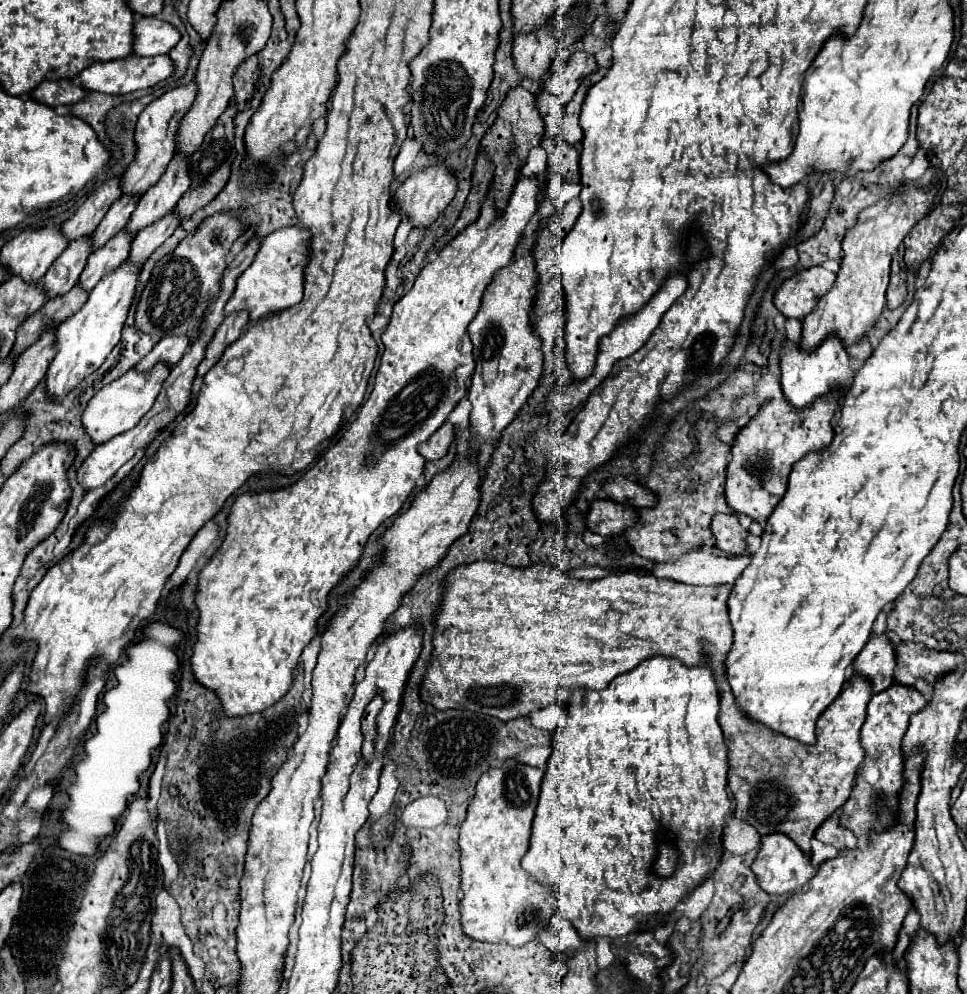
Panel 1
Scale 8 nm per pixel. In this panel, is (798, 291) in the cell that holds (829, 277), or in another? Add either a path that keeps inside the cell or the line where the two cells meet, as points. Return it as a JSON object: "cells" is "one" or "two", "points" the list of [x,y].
{"cells":"one","points":[[816,286],[802,286]]}

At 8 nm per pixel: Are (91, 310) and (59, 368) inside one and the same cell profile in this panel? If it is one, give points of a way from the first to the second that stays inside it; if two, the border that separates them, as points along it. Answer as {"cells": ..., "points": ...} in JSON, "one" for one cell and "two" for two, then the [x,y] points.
{"cells":"one","points":[[84,342]]}

